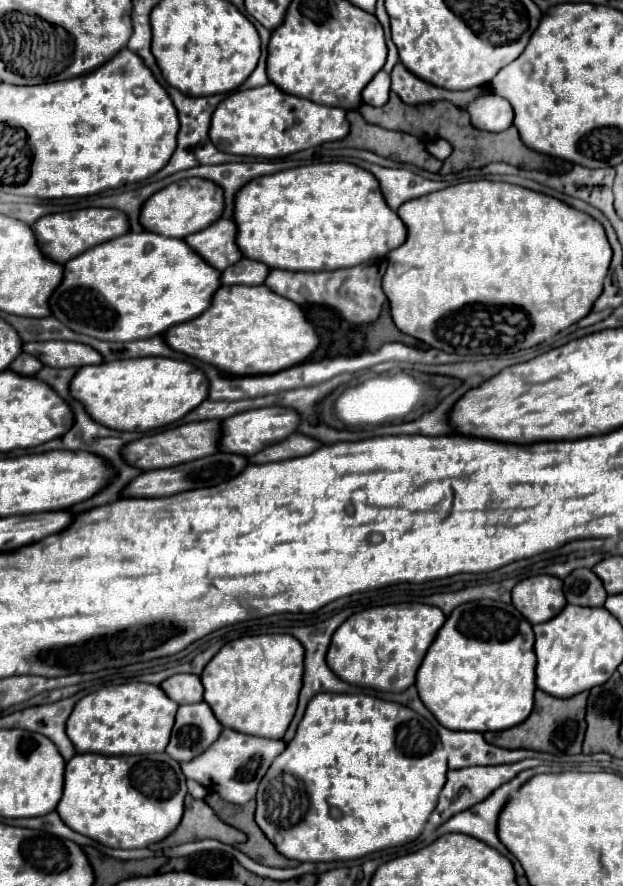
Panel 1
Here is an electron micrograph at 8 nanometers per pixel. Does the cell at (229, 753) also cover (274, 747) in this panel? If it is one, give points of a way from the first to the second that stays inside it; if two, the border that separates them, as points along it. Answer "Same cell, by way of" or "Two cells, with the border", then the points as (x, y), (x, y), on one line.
Same cell, by way of (246, 752)

